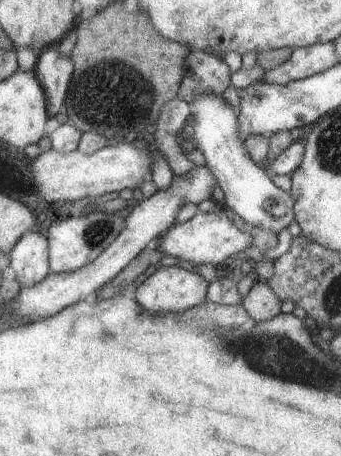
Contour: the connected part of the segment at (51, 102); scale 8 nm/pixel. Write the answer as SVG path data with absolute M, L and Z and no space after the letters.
M58 44L48 45L42 53L36 55L34 73L46 95L48 118L52 124L62 107L66 87L74 73L74 65L69 57L60 55Z

